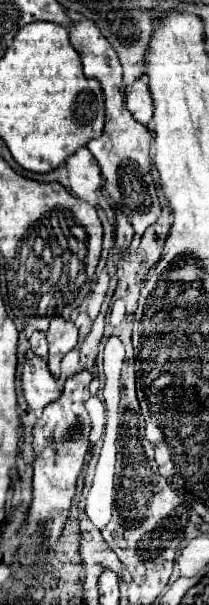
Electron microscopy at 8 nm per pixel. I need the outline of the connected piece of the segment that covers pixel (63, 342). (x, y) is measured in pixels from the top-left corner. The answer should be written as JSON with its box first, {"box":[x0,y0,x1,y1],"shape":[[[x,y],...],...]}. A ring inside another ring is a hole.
{"box":[46,315,78,375],"shape":[[[58,315],[50,321],[50,327],[48,327],[46,335],[48,335],[48,347],[50,347],[48,367],[50,367],[52,375],[60,375],[62,357],[70,349],[74,349],[76,343],[78,343],[78,329],[72,321],[66,321]]]}

